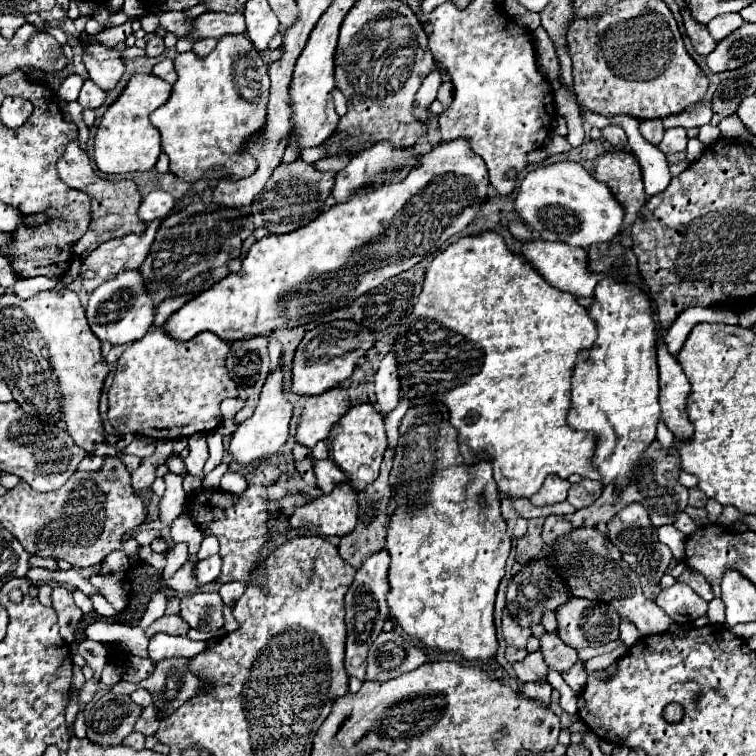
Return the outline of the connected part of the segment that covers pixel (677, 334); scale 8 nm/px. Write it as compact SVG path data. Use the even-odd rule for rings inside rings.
M690 306L690 308L684 308L664 334L664 342L670 350L670 354L678 354L678 350L684 344L686 336L694 328L694 324L698 324L698 322L738 324L738 314L732 308L720 308L720 306L712 306L712 308Z

